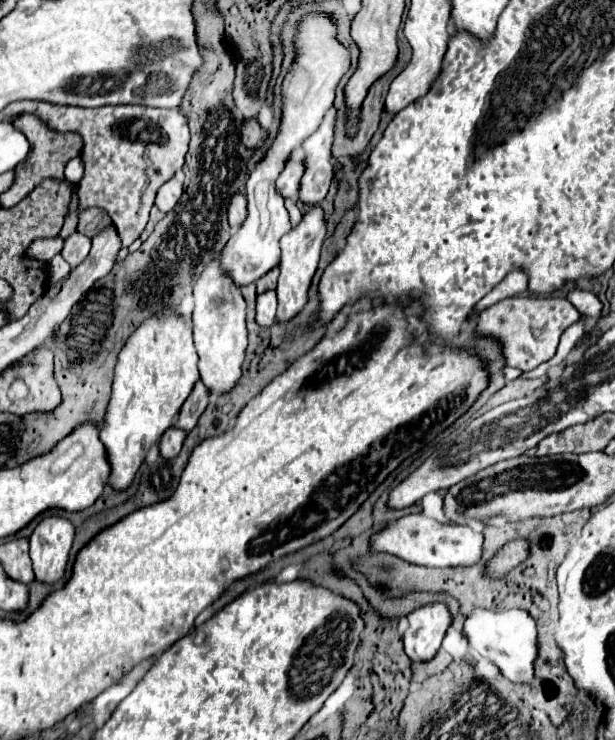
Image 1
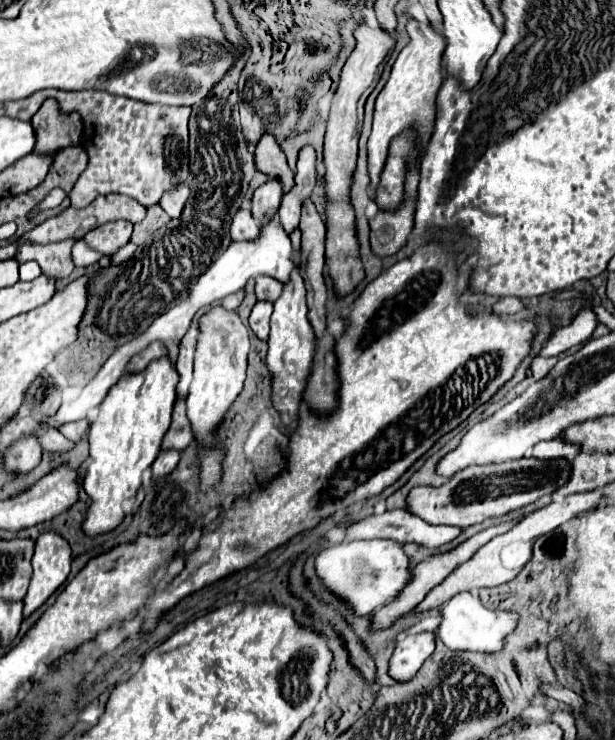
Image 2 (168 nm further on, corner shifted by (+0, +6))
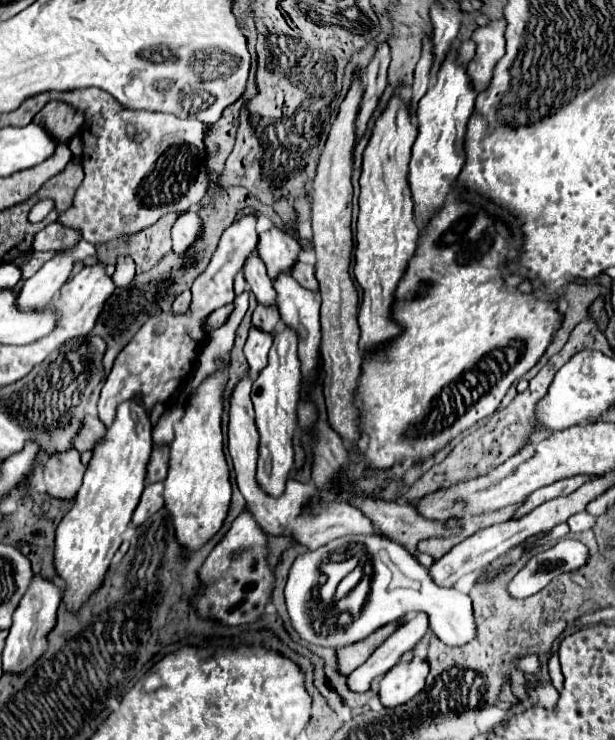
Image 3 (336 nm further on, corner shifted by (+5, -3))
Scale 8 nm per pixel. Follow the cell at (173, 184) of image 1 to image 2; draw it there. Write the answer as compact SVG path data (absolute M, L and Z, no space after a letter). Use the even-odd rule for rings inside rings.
M176 186L172 192L164 194L164 198L160 200L160 206L168 212L170 218L178 218L184 210L184 202L190 198L190 188L188 186Z

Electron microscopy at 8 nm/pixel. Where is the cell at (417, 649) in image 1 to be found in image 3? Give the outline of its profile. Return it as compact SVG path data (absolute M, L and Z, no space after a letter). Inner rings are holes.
M413 655L413 659L405 663L397 663L379 683L379 697L385 707L403 705L413 699L423 687L425 677L429 673L429 665L423 657Z

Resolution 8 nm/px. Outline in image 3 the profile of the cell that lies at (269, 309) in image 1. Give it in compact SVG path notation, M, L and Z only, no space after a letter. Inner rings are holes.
M259 327L249 329L249 339L245 343L245 357L249 361L251 373L257 375L265 365L267 365L267 353L273 343L273 337Z

